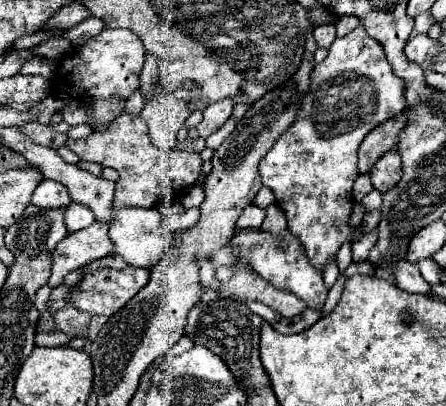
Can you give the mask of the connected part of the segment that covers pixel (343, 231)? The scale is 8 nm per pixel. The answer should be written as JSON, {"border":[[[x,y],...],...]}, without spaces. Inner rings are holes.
{"border":[[[363,25],[353,29],[349,35],[335,39],[329,47],[329,55],[325,61],[317,63],[311,71],[311,87],[309,93],[303,97],[303,105],[297,109],[295,121],[291,127],[277,139],[277,143],[269,149],[263,157],[259,171],[263,185],[267,185],[277,199],[277,205],[287,217],[289,231],[299,235],[307,257],[319,267],[321,271],[337,259],[337,253],[343,243],[355,241],[361,235],[361,225],[349,225],[351,207],[353,207],[353,181],[357,179],[357,163],[355,163],[355,149],[361,145],[363,137],[377,127],[379,123],[397,117],[407,107],[403,97],[403,81],[393,75],[393,69],[385,57],[383,45],[371,39]]]}

